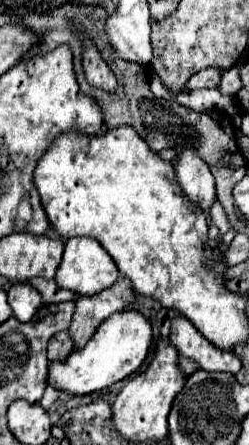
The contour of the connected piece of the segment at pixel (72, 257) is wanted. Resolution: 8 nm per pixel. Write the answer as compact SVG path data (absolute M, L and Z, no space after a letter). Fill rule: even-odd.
M69 238L67 240L63 260L55 274L55 282L59 288L71 290L79 296L89 296L89 294L97 294L109 288L111 284L115 284L117 278L119 278L119 270L115 262L109 258L109 254L103 250L103 246L97 240L93 238Z

